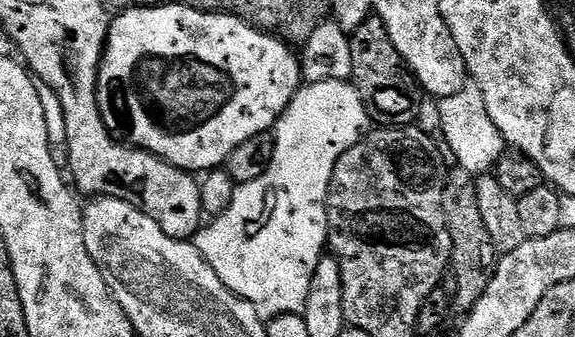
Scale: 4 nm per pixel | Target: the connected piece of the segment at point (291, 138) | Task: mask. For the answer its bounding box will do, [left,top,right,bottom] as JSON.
[194,80,370,321]

